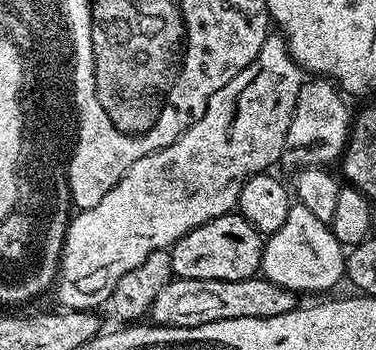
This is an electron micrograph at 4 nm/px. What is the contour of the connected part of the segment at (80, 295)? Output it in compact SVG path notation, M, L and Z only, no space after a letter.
M270 33L255 61L231 77L231 81L211 97L199 121L191 124L171 145L147 157L139 157L99 205L77 211L70 218L55 280L55 292L61 302L58 304L71 311L91 311L100 308L100 303L108 304L123 273L135 269L135 265L143 265L151 253L172 248L199 225L230 214L237 207L237 198L248 179L268 172L276 163L282 162L287 129L291 129L302 82L303 72L293 60L288 44L280 34Z

